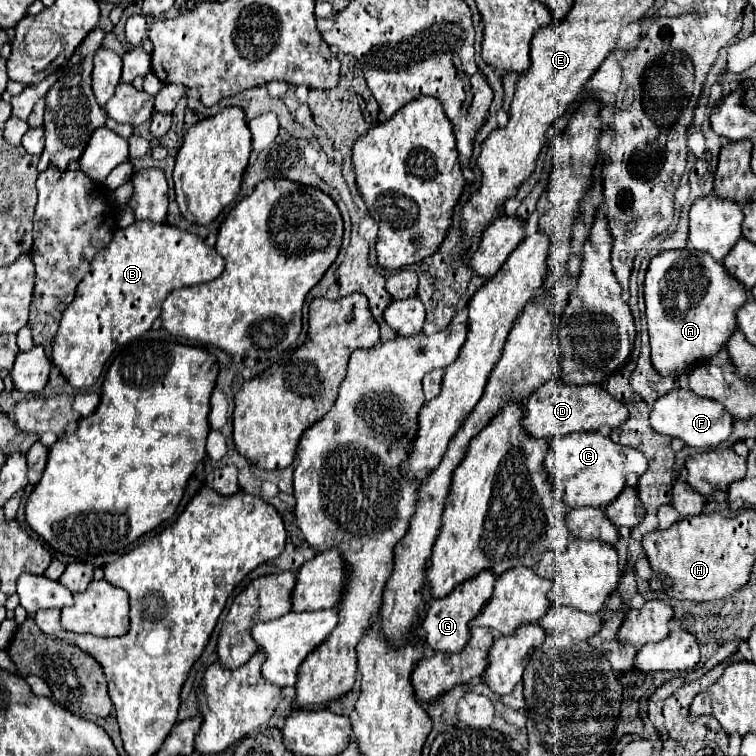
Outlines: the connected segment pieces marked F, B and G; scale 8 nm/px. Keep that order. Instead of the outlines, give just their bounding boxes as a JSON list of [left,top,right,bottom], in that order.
[[650,389,732,449],[52,221,224,387],[422,569,494,653]]

